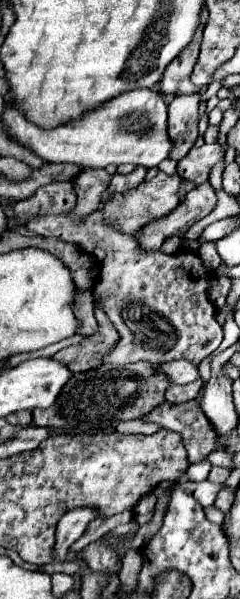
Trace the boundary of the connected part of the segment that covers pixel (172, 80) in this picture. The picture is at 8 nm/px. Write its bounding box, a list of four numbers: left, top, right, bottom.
[160,29,202,95]

